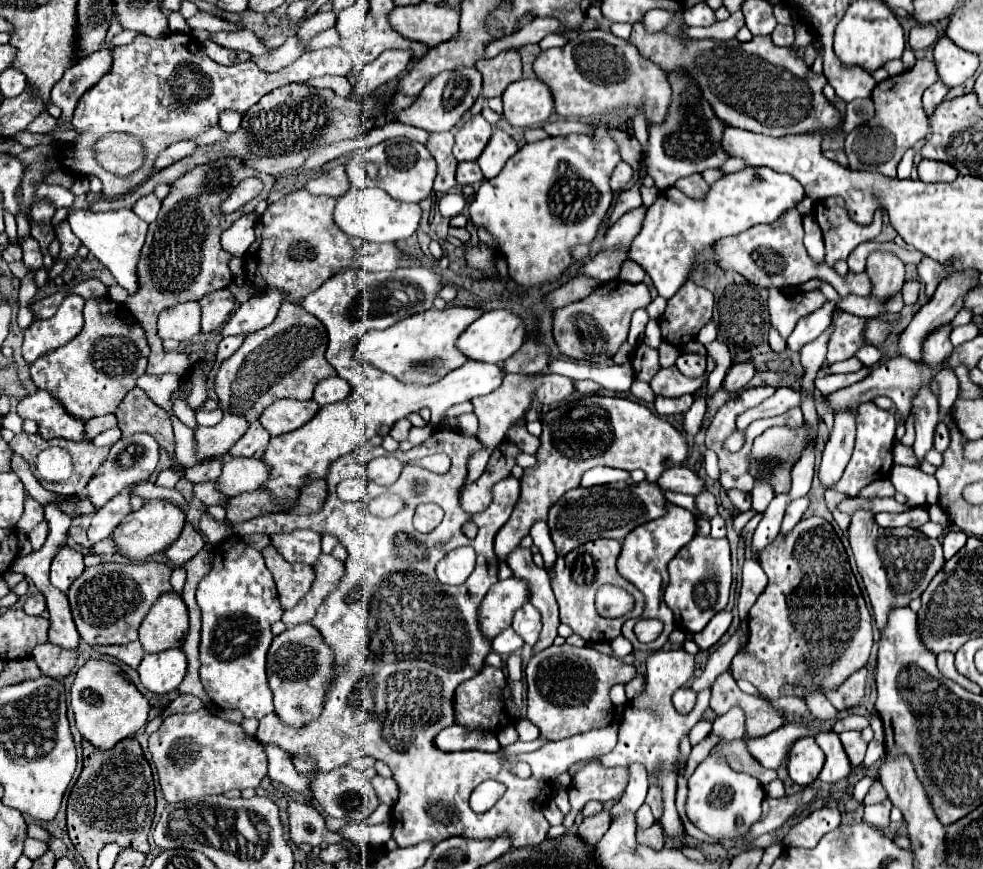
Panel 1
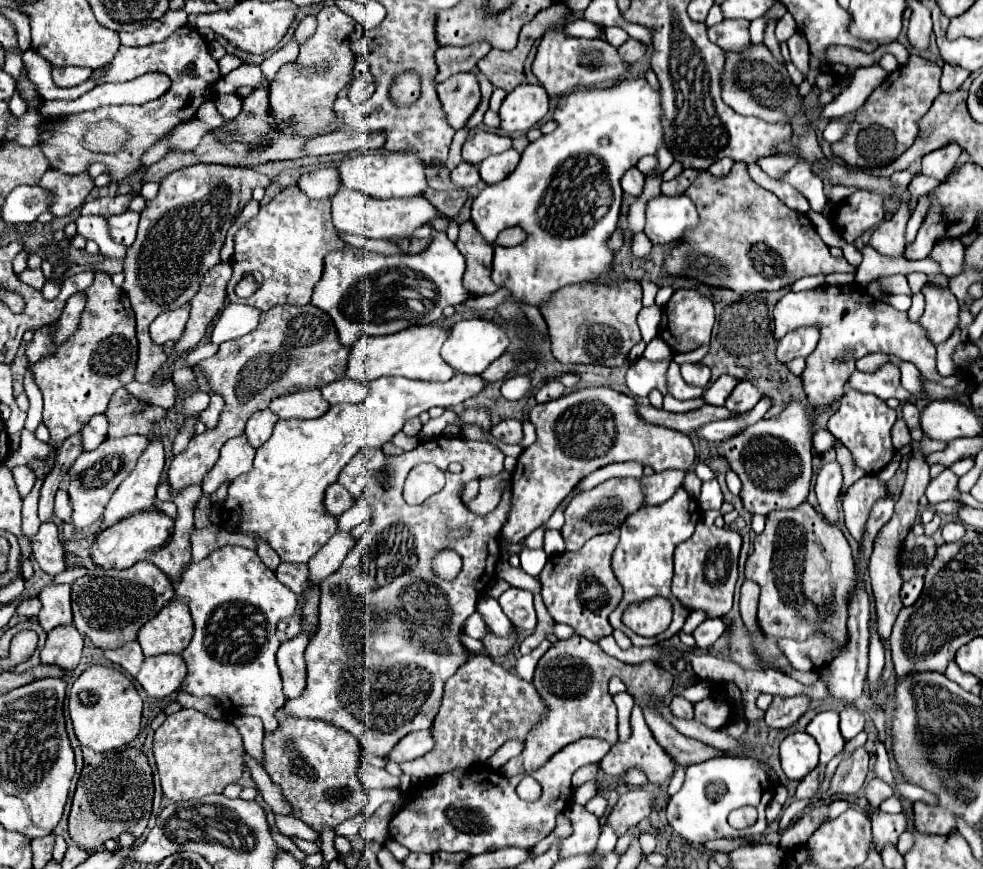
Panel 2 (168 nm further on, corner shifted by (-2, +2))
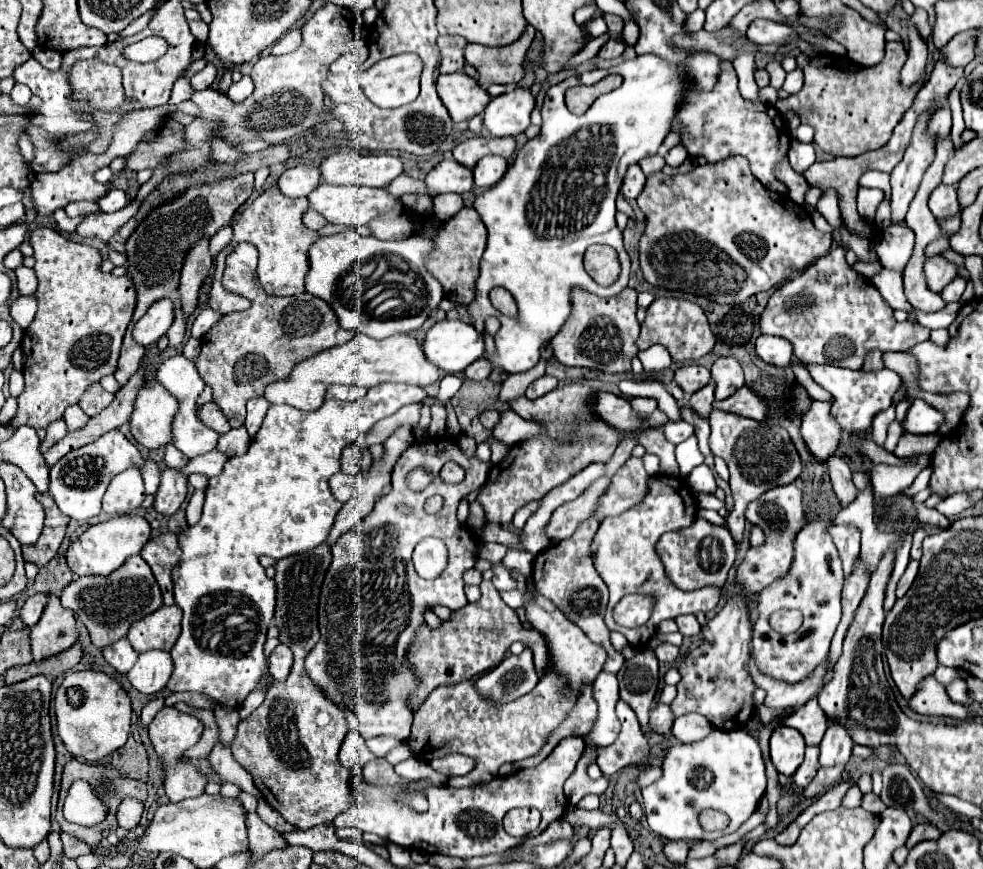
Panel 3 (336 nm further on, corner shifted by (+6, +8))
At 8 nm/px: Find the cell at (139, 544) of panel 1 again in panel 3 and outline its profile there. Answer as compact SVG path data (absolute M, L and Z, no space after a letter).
M114 516L106 522L100 522L96 526L90 526L76 542L70 544L68 552L66 552L66 564L68 568L76 574L76 576L108 576L112 574L116 568L120 568L126 558L140 554L142 546L150 540L150 524L142 518L142 516Z

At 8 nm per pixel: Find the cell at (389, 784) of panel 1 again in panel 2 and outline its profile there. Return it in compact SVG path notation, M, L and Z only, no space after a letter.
M362 760L360 764L360 780L364 788L398 788L400 778L388 774L384 768L374 768L370 762Z

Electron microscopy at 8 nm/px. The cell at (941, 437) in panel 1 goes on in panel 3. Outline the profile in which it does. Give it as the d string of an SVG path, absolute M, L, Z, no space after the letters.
M904 432L898 440L898 446L894 448L894 454L898 458L906 458L906 456L912 456L912 454L930 454L938 446L938 442L940 442L938 434L916 436L916 434Z

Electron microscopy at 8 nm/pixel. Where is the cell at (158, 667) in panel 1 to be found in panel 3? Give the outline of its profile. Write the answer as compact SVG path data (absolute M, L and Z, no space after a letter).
M150 650L138 656L132 670L126 674L130 684L142 694L160 692L172 674L172 658L170 652Z

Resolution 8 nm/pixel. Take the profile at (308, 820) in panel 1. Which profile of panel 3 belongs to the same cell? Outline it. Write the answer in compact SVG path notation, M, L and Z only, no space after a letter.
M216 706L214 714L216 714L216 720L218 720L218 728L220 728L220 740L230 744L236 736L236 726L240 722L238 710L230 710L226 706Z

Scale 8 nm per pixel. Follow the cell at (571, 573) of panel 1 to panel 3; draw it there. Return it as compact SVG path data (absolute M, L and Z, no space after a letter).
M592 516L586 522L582 522L582 526L578 526L578 532L574 532L570 538L562 540L558 546L550 546L544 552L540 552L534 560L532 580L540 594L550 598L568 620L572 620L576 626L580 626L592 642L596 642L598 646L602 646L608 652L604 670L616 674L624 664L624 656L618 650L614 650L614 646L610 642L610 630L604 624L608 588L602 582L602 578L598 576L598 572L594 570L592 556L590 556L590 542L592 542L598 526L600 526L600 520L596 520Z

